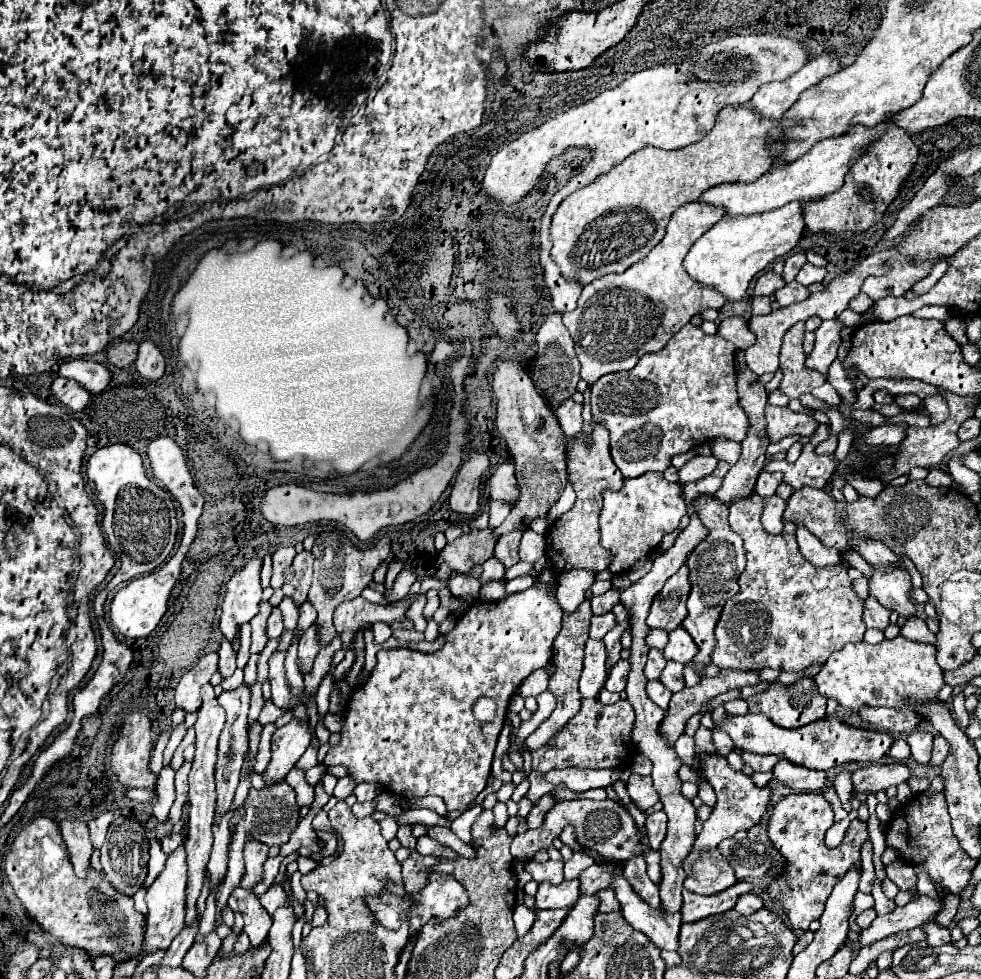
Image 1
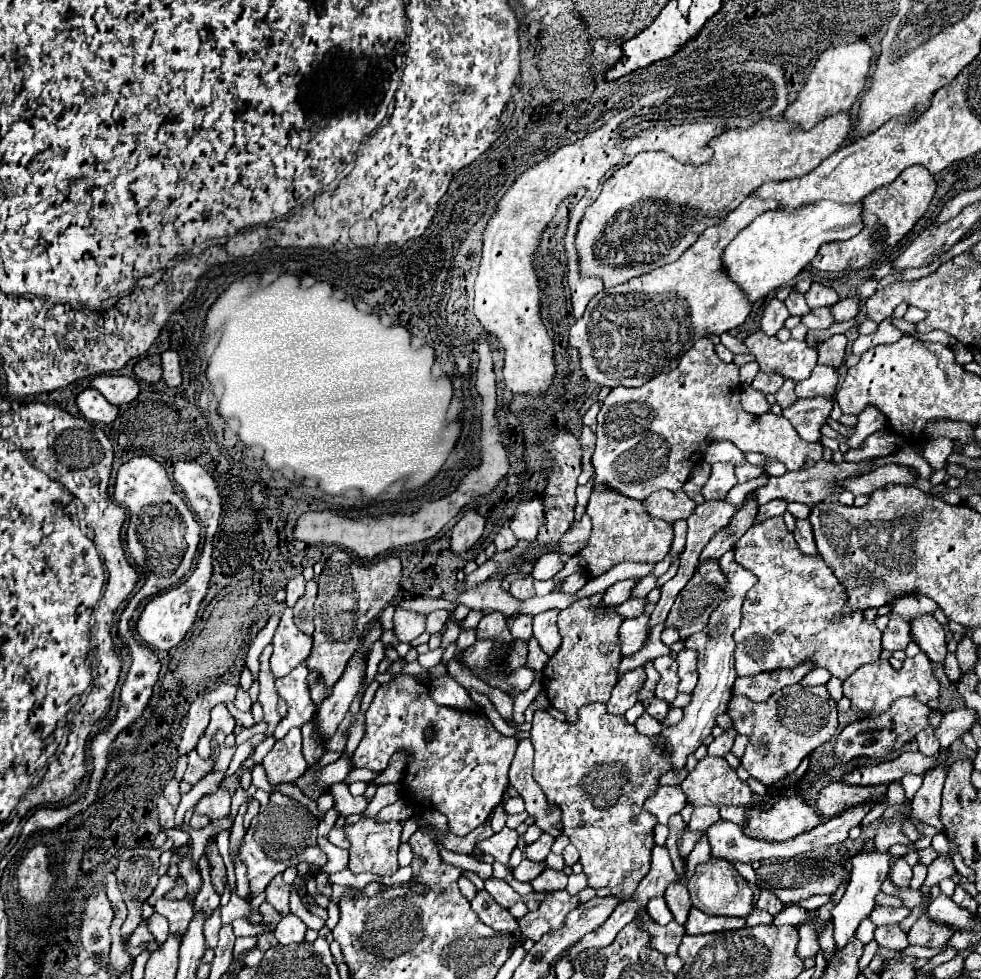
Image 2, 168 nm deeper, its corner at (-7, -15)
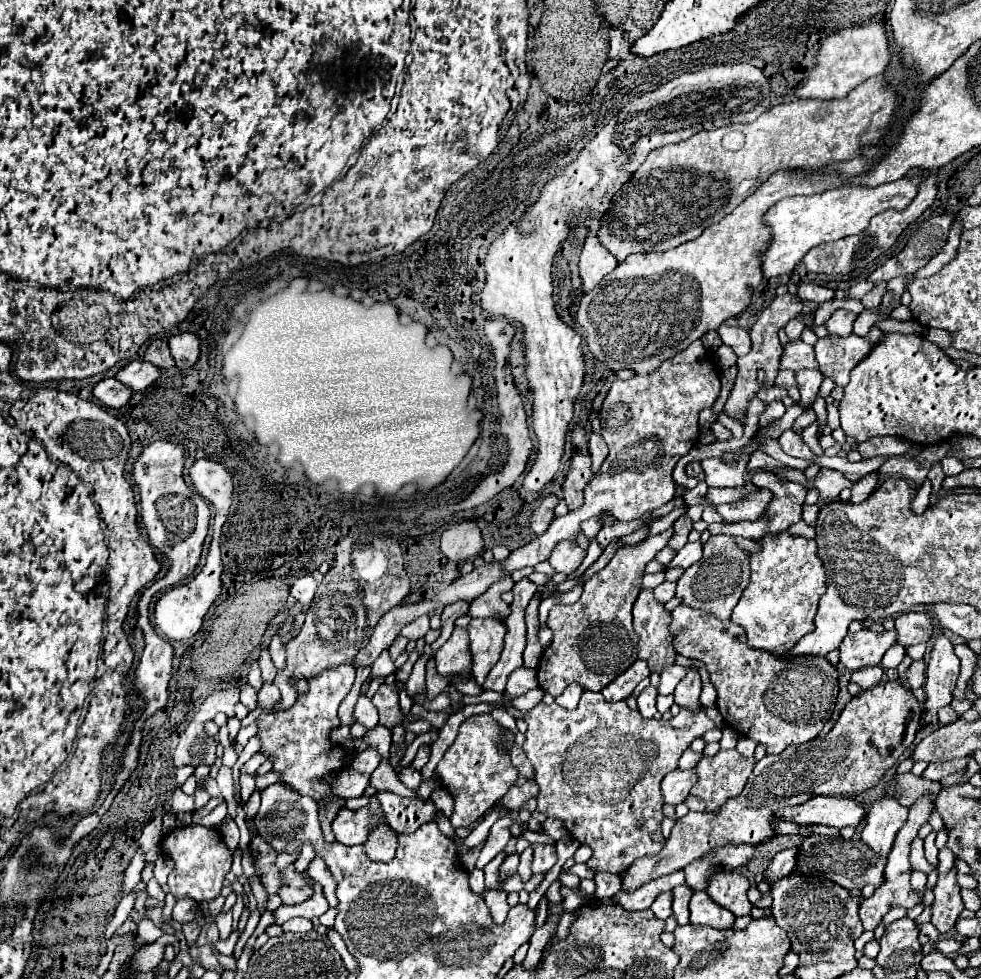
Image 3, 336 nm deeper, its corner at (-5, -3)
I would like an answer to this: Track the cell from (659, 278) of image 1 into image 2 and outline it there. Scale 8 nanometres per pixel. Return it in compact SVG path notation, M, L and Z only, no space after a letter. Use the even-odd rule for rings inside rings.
M749 198L735 212L723 218L721 224L707 228L707 232L703 232L703 236L673 264L665 264L661 268L655 268L653 272L631 278L629 282L623 282L615 288L603 288L599 294L595 294L595 298L587 304L585 314L575 322L575 326L569 332L569 344L579 350L583 374L591 382L597 382L599 386L639 388L647 384L651 378L677 368L681 356L693 346L695 340L709 336L709 334L719 336L743 324L753 304L749 302L743 288L737 286L725 272L723 250L757 216L761 216L767 210L775 210L775 208L779 208L777 200Z

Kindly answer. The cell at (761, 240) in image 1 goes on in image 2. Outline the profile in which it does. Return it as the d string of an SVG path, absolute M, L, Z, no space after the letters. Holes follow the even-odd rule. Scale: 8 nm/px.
M815 202L793 212L765 212L743 228L737 238L723 252L723 264L727 274L745 288L749 300L755 302L767 292L789 284L819 252L827 242L849 240L863 230L863 204L837 204L837 202Z

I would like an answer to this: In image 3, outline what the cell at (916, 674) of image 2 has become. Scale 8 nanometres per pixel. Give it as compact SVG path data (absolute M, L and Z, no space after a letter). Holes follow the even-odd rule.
M915 660L909 668L907 668L907 676L905 676L907 684L911 690L917 690L925 684L925 662L923 660Z

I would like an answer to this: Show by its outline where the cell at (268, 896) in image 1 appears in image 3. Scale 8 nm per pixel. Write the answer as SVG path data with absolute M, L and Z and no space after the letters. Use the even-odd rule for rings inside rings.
M291 918L281 928L283 928L283 932L299 932L299 934L305 934L305 932L309 932L313 928L313 924L307 918Z

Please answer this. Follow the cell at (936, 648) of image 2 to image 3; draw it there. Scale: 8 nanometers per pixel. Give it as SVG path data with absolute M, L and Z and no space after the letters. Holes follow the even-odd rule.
M937 634L929 664L927 664L927 682L925 682L925 706L923 720L925 726L937 726L937 712L941 706L951 704L951 694L959 676L959 658L953 652L953 644L945 634Z

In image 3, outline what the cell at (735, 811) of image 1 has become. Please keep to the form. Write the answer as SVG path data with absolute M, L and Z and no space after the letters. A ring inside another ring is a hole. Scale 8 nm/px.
M813 796L813 800L807 800L805 804L783 808L777 816L795 824L827 824L843 828L859 824L863 818L863 808L853 798Z

